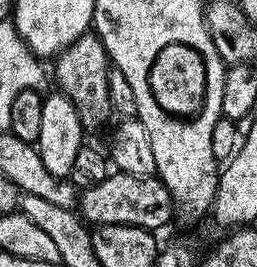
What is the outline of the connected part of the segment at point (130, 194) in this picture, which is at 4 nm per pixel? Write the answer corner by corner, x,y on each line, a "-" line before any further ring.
121,171
109,174
103,181
91,188
82,189
77,200
77,208
82,219
91,226
124,224
125,226
160,230
159,228
165,227
170,222
171,212
173,216
171,195
158,175
130,176

